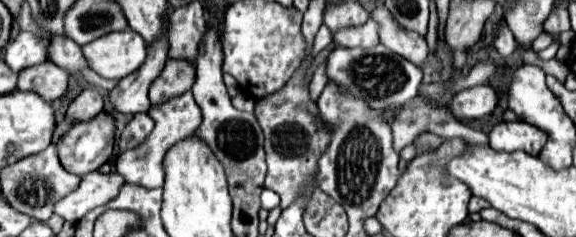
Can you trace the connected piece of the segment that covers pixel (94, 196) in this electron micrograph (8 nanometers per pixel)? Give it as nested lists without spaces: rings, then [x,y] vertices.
[[[101,171],[87,173],[79,189],[69,193],[55,205],[55,213],[61,215],[65,221],[79,221],[85,213],[93,211],[95,207],[113,201],[123,183],[125,179],[119,173],[107,173],[107,175]]]

